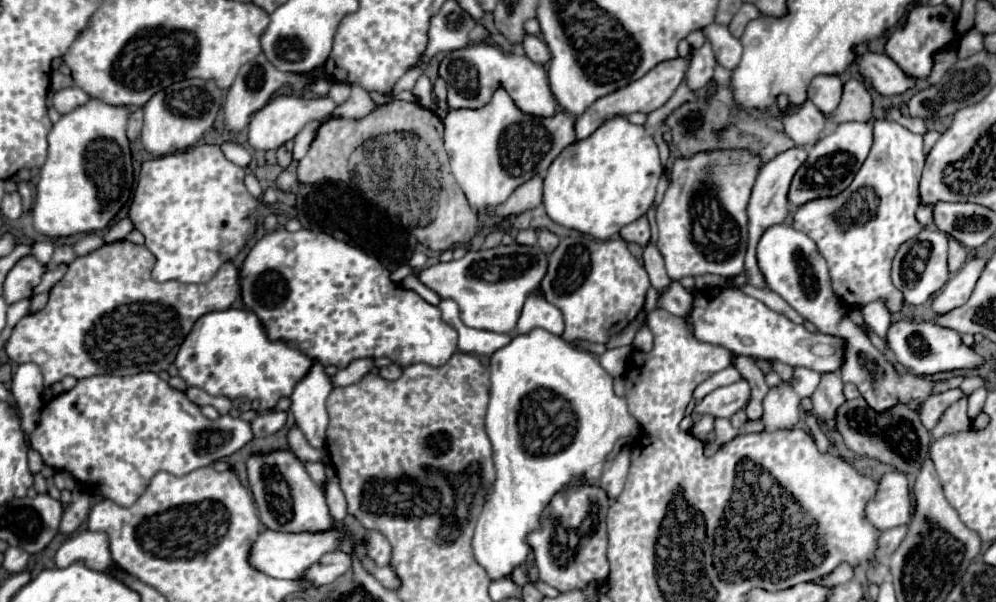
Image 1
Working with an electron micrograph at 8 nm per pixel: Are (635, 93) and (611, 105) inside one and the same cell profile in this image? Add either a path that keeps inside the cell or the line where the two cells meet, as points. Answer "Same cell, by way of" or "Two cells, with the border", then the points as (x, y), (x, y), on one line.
Same cell, by way of (625, 103)

